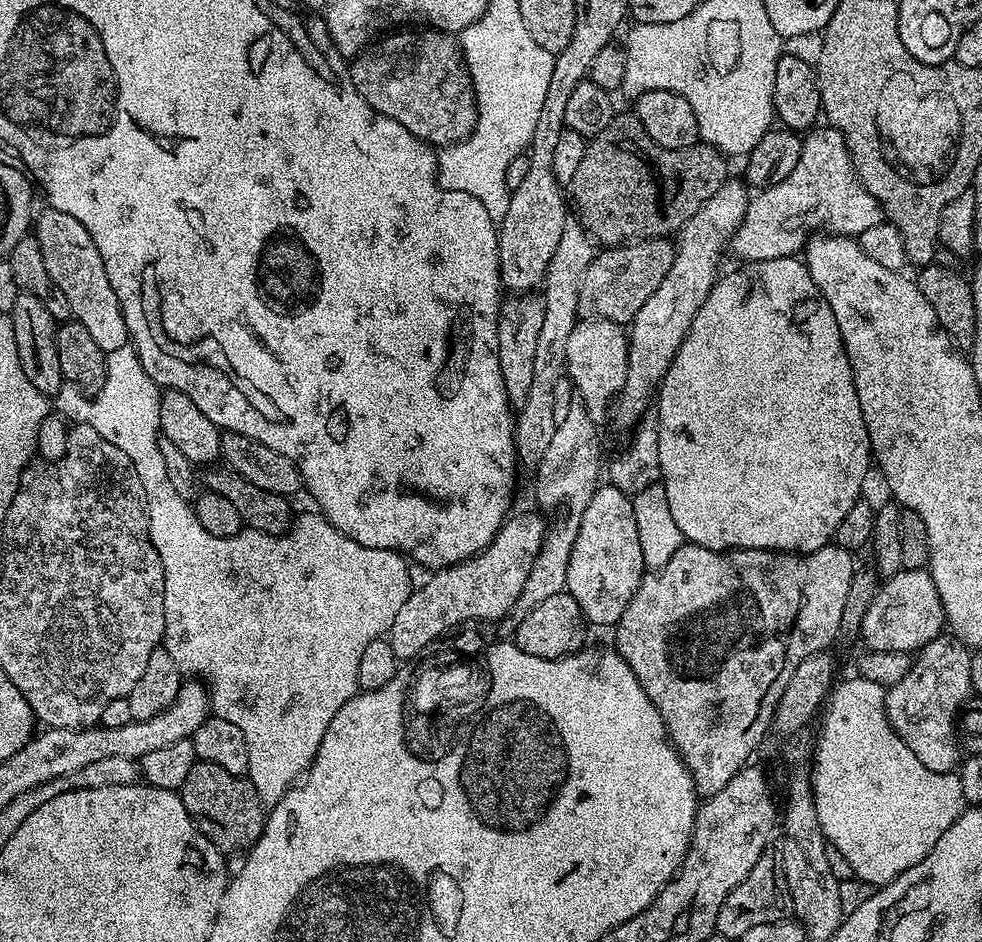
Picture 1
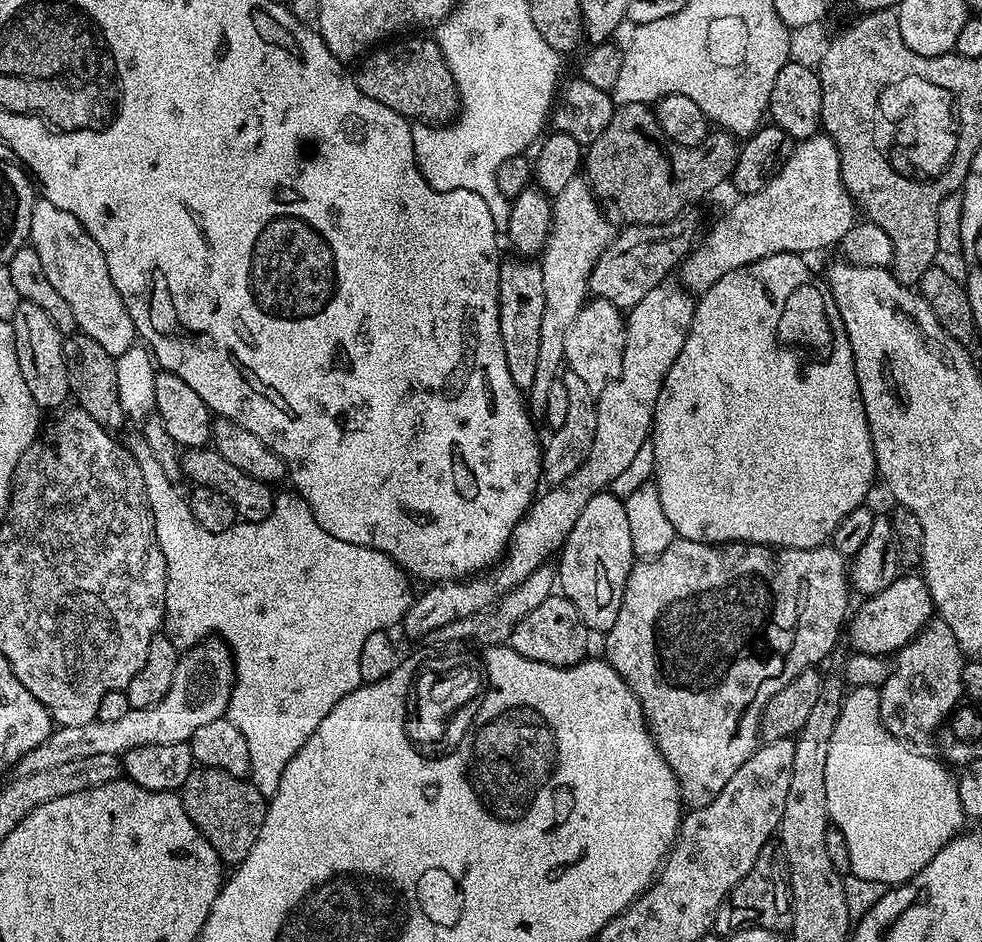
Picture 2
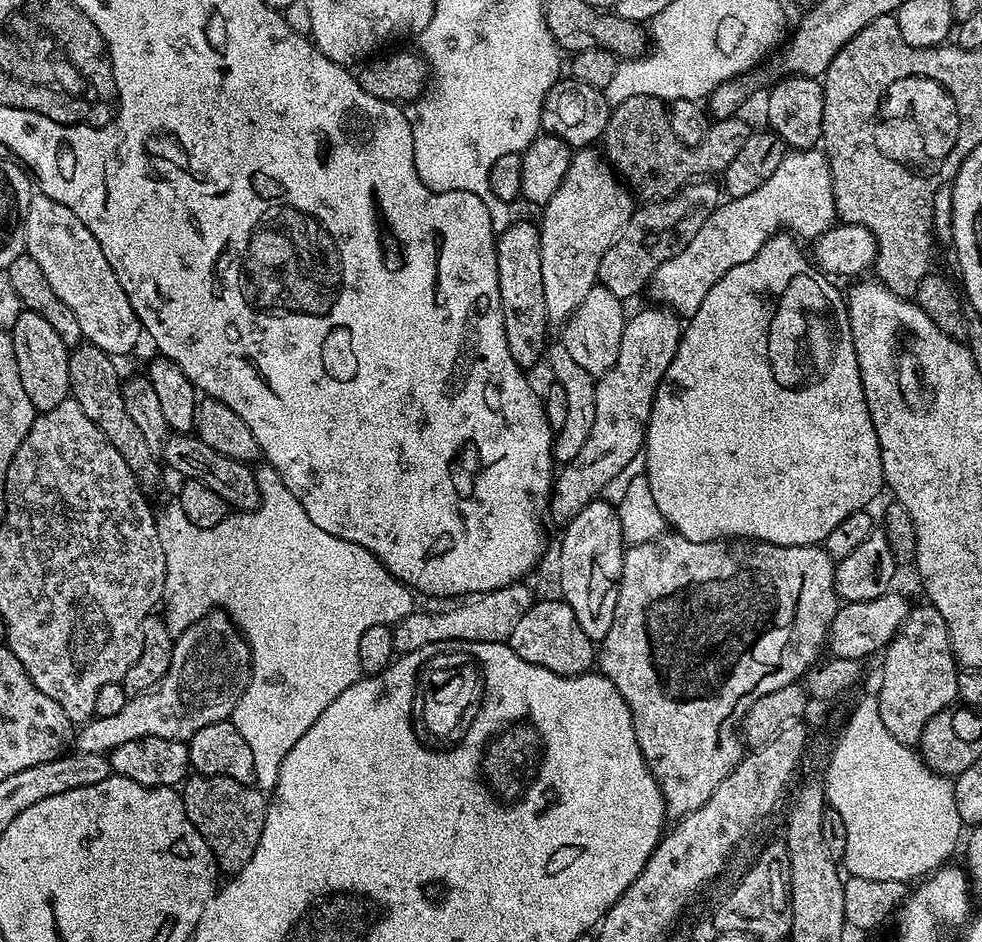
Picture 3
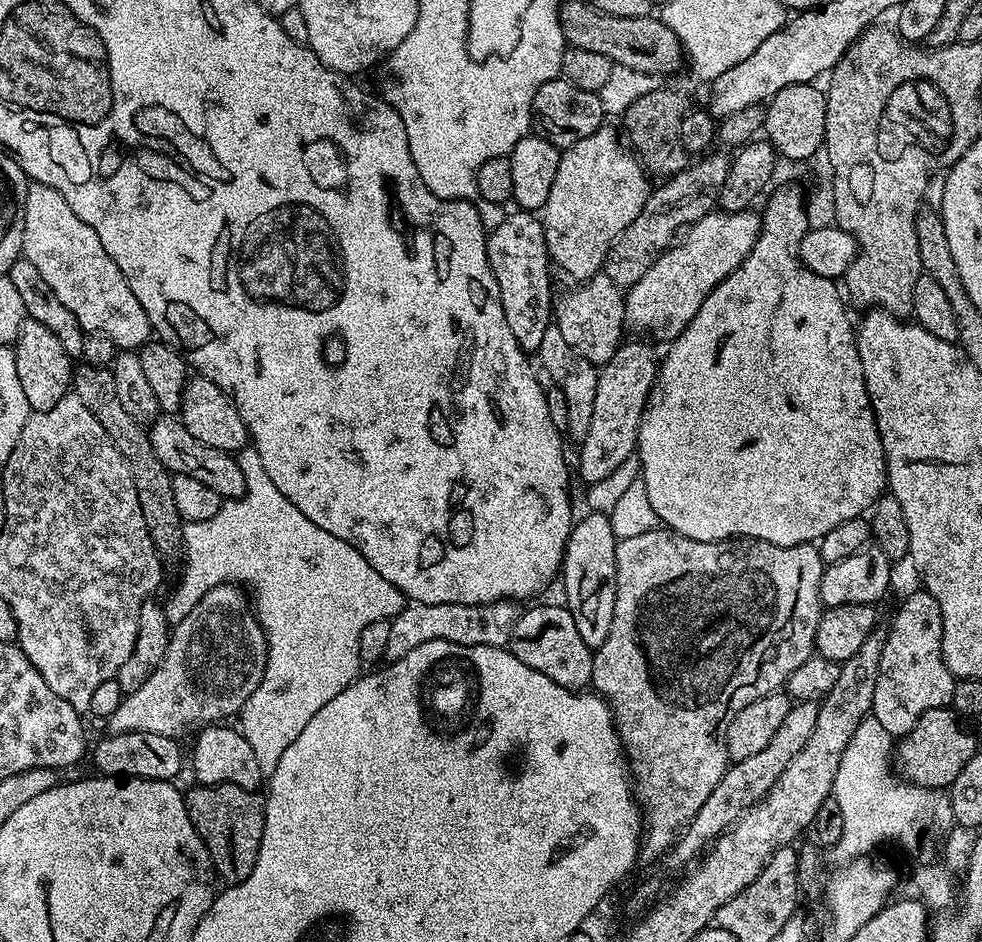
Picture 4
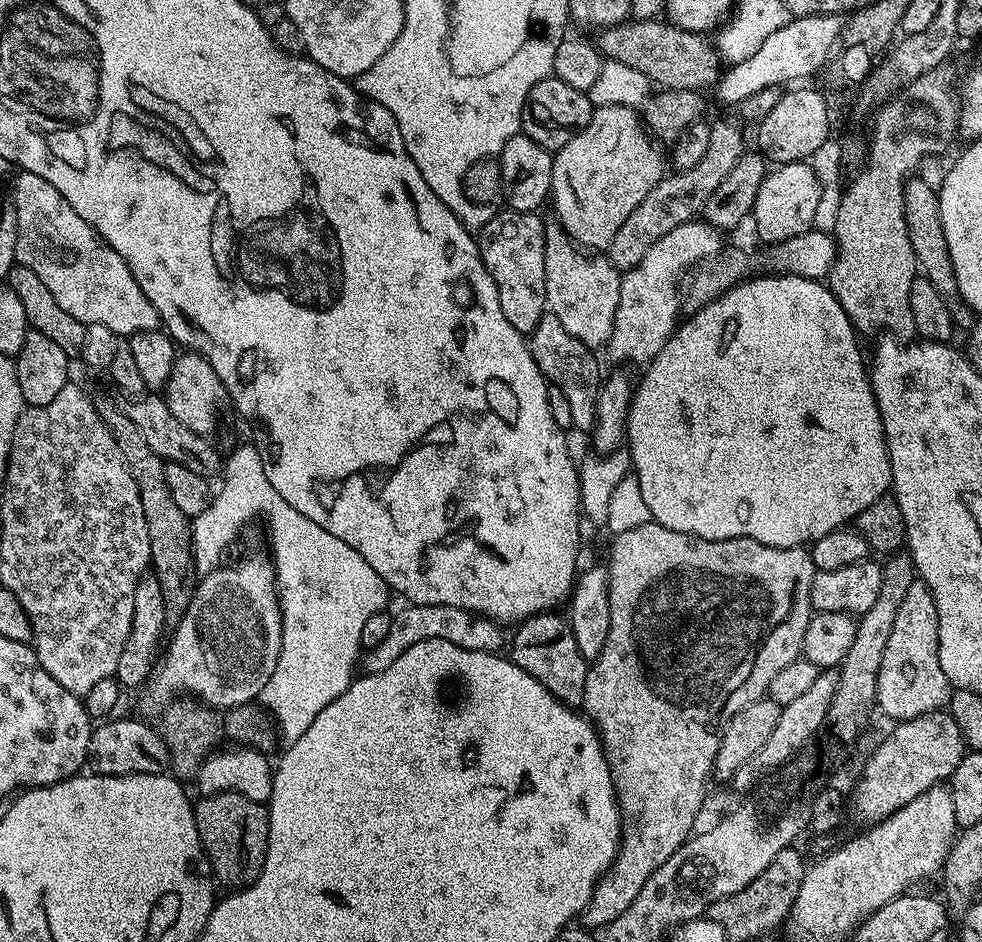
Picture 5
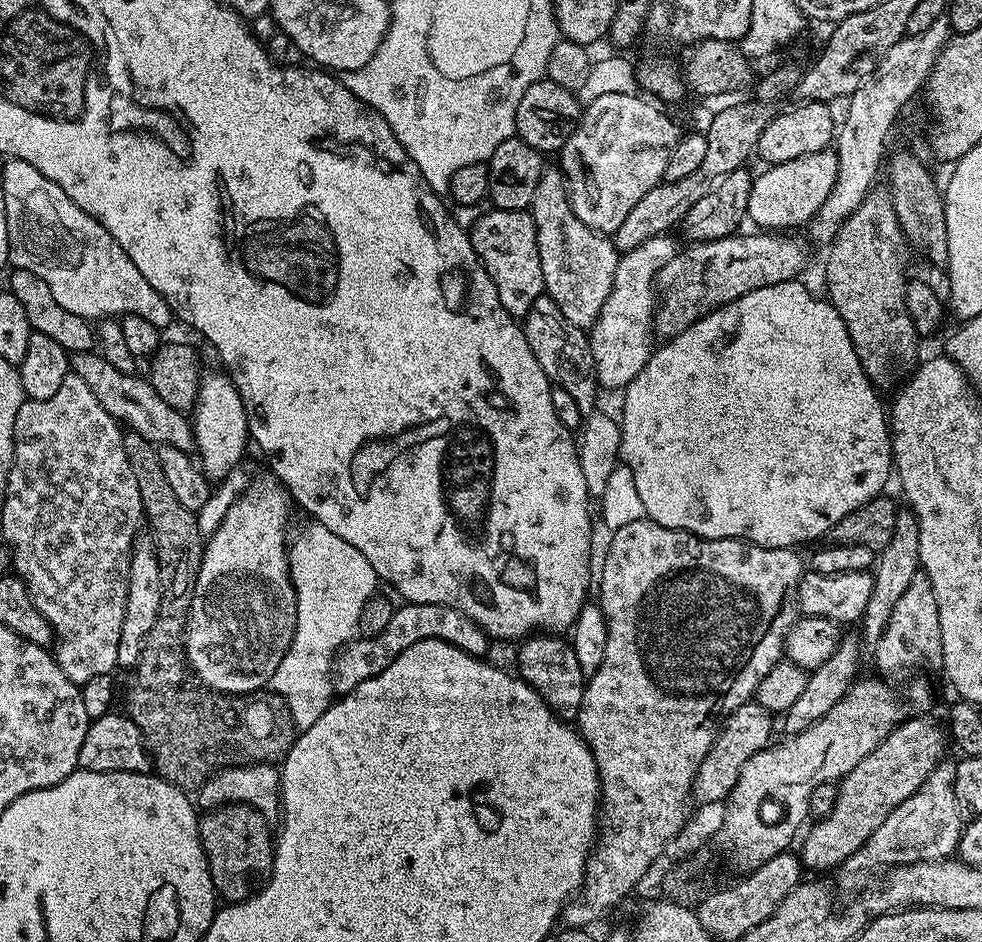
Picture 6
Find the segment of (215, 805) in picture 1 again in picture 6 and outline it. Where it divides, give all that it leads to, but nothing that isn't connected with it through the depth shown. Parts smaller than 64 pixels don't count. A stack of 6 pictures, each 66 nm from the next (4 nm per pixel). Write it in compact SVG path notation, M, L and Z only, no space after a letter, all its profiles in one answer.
M224 804L199 817L202 850L210 866L216 895L224 902L239 902L255 896L272 874L274 832L263 814L245 804Z

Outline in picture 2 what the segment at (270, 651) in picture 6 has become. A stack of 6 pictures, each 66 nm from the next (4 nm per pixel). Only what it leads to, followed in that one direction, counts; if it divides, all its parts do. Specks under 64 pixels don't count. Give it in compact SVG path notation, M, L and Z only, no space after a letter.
M205 638L199 644L195 644L193 648L185 648L180 652L180 661L178 666L174 666L174 678L170 682L170 690L166 690L166 694L158 701L154 702L154 706L149 708L129 708L124 717L118 718L115 722L102 722L94 719L88 725L84 726L66 726L57 727L46 738L46 742L42 742L40 746L34 746L34 750L30 750L30 754L26 754L19 760L14 769L16 776L25 776L26 774L34 774L38 770L50 770L53 766L62 766L62 762L71 762L74 758L87 758L94 754L114 754L123 757L124 753L134 750L134 746L174 746L175 744L186 744L191 741L194 730L198 730L201 726L207 726L208 723L221 719L227 713L228 702L232 697L232 687L236 684L236 661L232 659L232 650L219 638Z

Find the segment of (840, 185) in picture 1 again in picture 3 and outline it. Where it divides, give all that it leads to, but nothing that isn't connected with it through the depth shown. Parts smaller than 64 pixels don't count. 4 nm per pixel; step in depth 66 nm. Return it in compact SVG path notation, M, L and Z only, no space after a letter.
M819 147L789 151L782 158L778 170L774 170L774 174L770 174L754 194L746 194L746 198L737 200L725 199L714 214L702 222L702 230L690 238L686 250L658 266L650 285L650 293L656 299L653 301L671 308L681 317L691 318L698 306L702 306L702 298L710 294L710 286L714 286L726 270L750 262L771 236L787 230L801 241L812 242L829 232L837 220L827 156Z

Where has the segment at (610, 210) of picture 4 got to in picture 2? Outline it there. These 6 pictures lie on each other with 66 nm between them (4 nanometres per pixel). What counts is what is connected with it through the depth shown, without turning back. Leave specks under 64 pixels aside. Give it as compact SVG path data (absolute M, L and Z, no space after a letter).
M578 175L552 200L552 232L544 244L542 259L542 287L546 293L546 310L542 314L542 327L538 345L538 367L534 382L526 392L526 403L533 413L542 414L546 410L546 400L550 386L561 375L566 361L566 334L578 318L589 299L588 283L590 274L602 258L606 246L610 246L614 227L604 217L605 209L592 194L592 187L583 175Z

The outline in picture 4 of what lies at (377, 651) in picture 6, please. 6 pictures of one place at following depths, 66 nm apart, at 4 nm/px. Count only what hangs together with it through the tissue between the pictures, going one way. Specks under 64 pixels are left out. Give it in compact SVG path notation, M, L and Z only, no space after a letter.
M514 600L489 604L417 604L405 603L403 610L390 620L390 638L386 642L384 660L402 658L422 642L458 642L458 646L494 646L507 648L510 634L518 622L521 605Z

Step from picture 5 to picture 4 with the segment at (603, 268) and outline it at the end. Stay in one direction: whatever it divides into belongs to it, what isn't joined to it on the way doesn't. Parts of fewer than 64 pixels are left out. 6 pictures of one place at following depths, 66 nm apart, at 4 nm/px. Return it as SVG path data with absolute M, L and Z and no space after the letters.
M603 274L592 276L589 280L577 283L575 287L573 292L566 293L561 300L559 297L554 308L554 327L562 330L562 338L566 338L566 342L570 342L570 346L582 358L594 365L603 366L610 362L610 358L614 358L625 339L625 293Z

